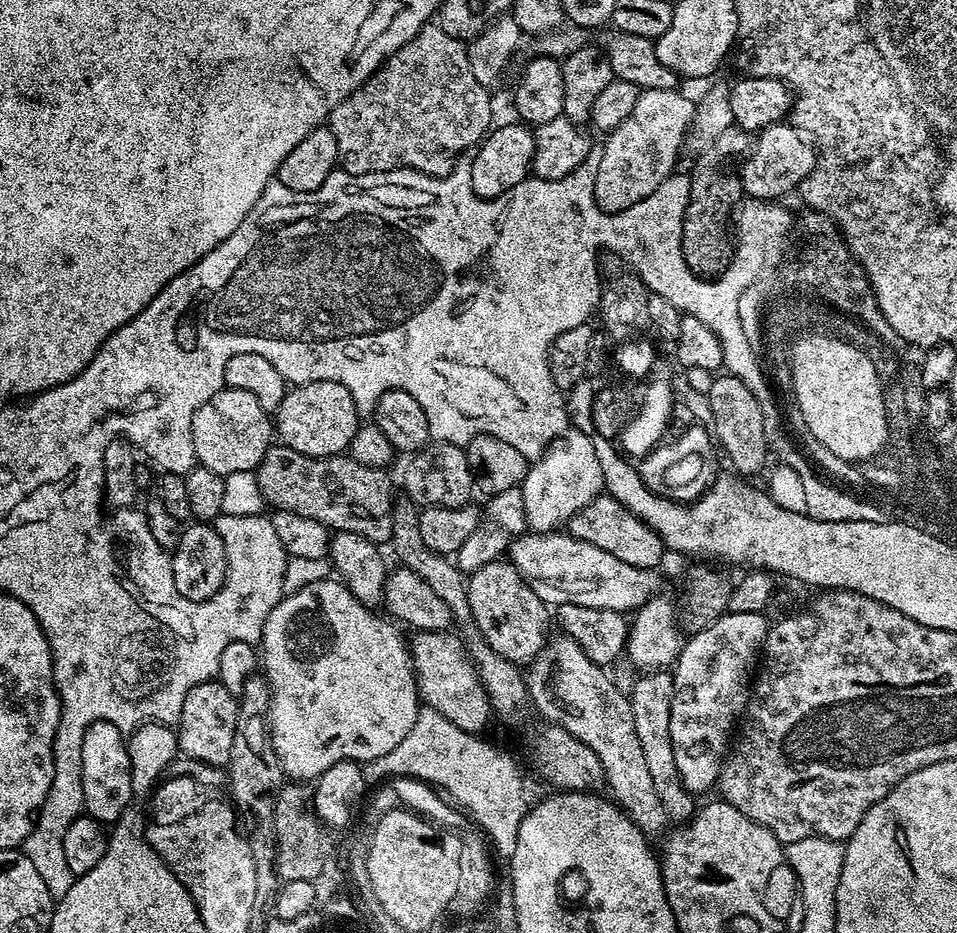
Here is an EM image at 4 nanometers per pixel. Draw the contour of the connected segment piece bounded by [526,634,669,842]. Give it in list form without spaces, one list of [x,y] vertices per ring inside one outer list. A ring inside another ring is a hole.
[[[563,634],[553,635],[527,665],[528,698],[531,707],[537,708],[548,724],[565,728],[578,742],[586,742],[586,746],[598,754],[613,801],[627,813],[636,828],[654,842],[665,835],[669,821],[654,790],[642,745],[638,743],[631,699],[625,693],[623,696],[619,686],[604,672],[607,671],[601,665],[590,662],[590,658],[582,654],[578,642]]]

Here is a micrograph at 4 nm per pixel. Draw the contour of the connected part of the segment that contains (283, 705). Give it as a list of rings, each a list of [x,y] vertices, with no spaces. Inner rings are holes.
[[[339,579],[312,580],[309,584],[301,586],[297,592],[289,591],[284,599],[279,600],[270,610],[270,614],[264,623],[264,634],[262,637],[262,672],[267,676],[268,684],[272,687],[272,705],[270,706],[270,731],[272,733],[271,751],[278,758],[281,770],[285,777],[296,782],[312,782],[321,776],[334,762],[343,760],[355,760],[367,762],[374,758],[382,758],[382,754],[390,754],[406,734],[410,734],[410,726],[414,726],[416,716],[422,707],[422,701],[416,690],[416,676],[412,673],[412,658],[409,645],[406,640],[396,633],[397,625],[387,619],[379,620],[373,609],[360,604],[358,598]]]

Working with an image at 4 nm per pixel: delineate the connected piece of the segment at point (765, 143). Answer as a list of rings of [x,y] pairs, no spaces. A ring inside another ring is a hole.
[[[781,122],[763,128],[755,137],[750,151],[743,157],[738,175],[745,193],[753,200],[779,201],[787,192],[795,193],[800,183],[816,165],[816,150],[811,139],[791,123]]]

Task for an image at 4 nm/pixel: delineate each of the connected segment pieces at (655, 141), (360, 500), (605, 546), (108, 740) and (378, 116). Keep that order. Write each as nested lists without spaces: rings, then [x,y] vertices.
[[[646,88],[641,91],[634,110],[613,132],[607,133],[604,148],[599,149],[600,161],[594,182],[596,205],[603,212],[621,212],[634,202],[642,202],[667,176],[673,175],[676,158],[682,154],[684,136],[692,127],[696,113],[693,97],[683,96],[680,90],[654,90]]]
[[[273,443],[266,450],[260,465],[254,473],[257,478],[258,488],[265,505],[271,506],[275,511],[289,511],[292,514],[302,515],[320,522],[333,533],[349,532],[358,534],[369,540],[371,544],[384,546],[392,539],[392,480],[383,468],[362,466],[362,462],[354,462],[351,456],[307,456],[298,454],[298,450],[287,448],[285,444]]]
[[[601,494],[595,500],[589,502],[582,510],[578,510],[578,514],[574,514],[572,519],[566,525],[567,531],[576,540],[585,540],[594,546],[598,546],[602,550],[606,550],[606,554],[614,554],[614,558],[622,558],[622,562],[630,562],[630,566],[638,566],[639,568],[655,568],[659,569],[660,559],[666,555],[666,549],[660,536],[650,526],[646,526],[635,516],[630,510],[626,510],[626,506],[622,506],[613,496]]]
[[[99,720],[86,730],[80,755],[80,789],[84,791],[84,812],[105,826],[115,824],[122,810],[133,803],[128,746],[118,726]]]
[[[429,22],[420,29],[420,33],[414,38],[410,38],[410,42],[402,45],[398,51],[389,56],[379,68],[373,72],[364,84],[360,84],[349,96],[342,102],[338,102],[338,106],[332,108],[332,112],[328,115],[326,127],[334,134],[334,142],[338,142],[338,164],[343,171],[361,176],[362,174],[374,174],[375,172],[392,172],[395,168],[413,168],[415,172],[421,172],[427,176],[445,176],[452,172],[452,167],[456,165],[456,159],[462,155],[465,150],[471,149],[473,146],[479,145],[484,139],[486,133],[493,127],[492,121],[492,100],[489,89],[483,88],[478,82],[478,78],[474,78],[474,74],[470,71],[470,62],[468,61],[468,50],[465,41],[450,38],[450,34],[446,34],[440,29],[439,23]]]

